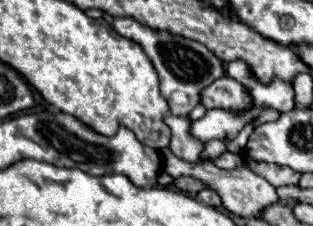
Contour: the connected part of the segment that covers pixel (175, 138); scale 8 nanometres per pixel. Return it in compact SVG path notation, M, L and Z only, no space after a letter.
M166 115L164 123L172 131L172 141L170 141L170 151L188 161L188 163L200 163L200 153L204 149L204 143L194 139L188 131L190 119L188 117L176 117L176 115Z

